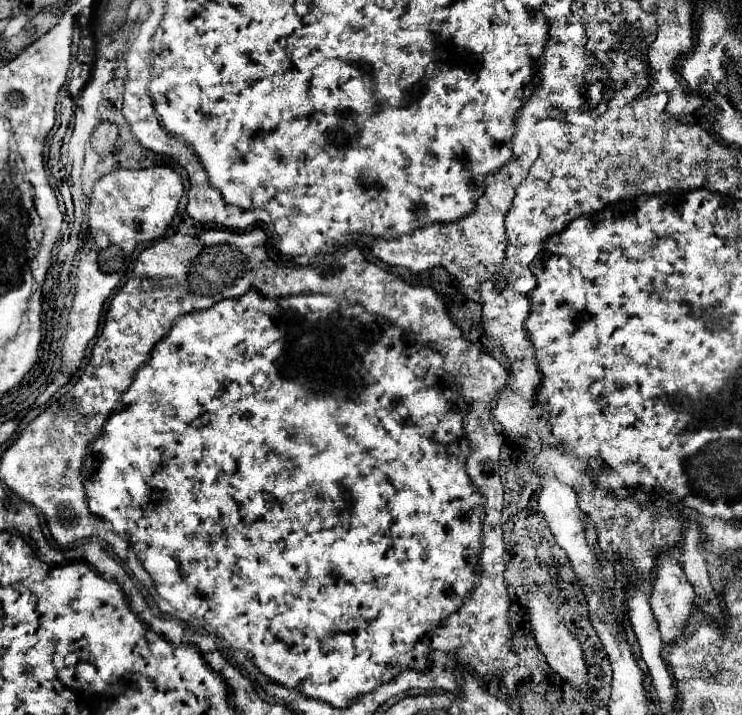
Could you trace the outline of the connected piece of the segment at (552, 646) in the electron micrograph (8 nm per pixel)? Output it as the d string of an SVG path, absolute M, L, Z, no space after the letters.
M534 588L528 592L528 602L526 602L526 612L528 612L528 620L530 626L534 630L534 638L536 644L540 648L540 652L546 656L550 668L560 674L562 678L566 678L572 686L582 688L586 684L586 664L582 660L582 648L580 642L572 636L572 632L564 626L562 618L558 616L558 608L550 602L548 594L544 594L540 588Z

